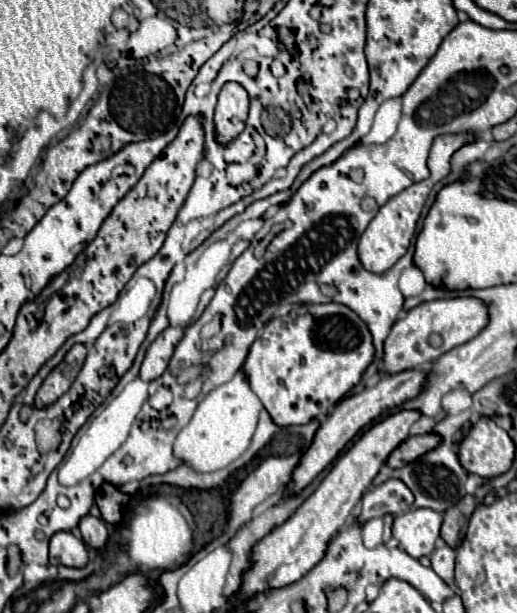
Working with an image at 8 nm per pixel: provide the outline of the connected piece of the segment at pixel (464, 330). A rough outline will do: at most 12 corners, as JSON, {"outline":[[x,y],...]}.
{"outline":[[440,298],[384,342],[388,374],[418,368],[488,326],[488,304]]}

